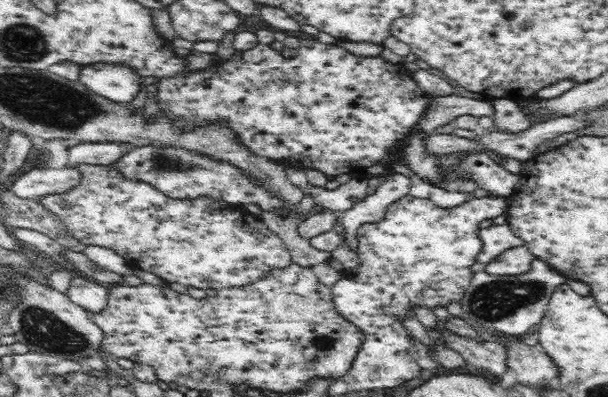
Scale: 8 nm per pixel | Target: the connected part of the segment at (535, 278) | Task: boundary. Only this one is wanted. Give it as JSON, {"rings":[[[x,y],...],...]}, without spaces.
{"rings":[[[535,258],[531,271],[517,276],[493,276],[485,271],[473,275],[462,298],[462,317],[474,325],[507,336],[528,336],[529,329],[540,324],[552,294],[568,280],[552,267]]]}

